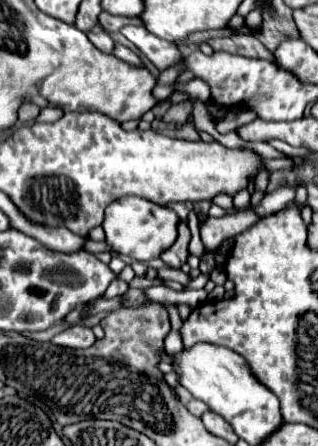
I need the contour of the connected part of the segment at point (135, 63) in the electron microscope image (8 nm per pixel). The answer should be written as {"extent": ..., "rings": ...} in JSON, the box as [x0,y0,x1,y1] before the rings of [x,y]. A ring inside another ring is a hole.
{"extent":[113,45,143,67],"rings":[[[115,45],[113,55],[115,55],[117,59],[125,61],[125,63],[131,63],[131,67],[143,67],[143,61],[141,61],[131,49],[127,49],[127,47],[123,47],[123,45]]]}

